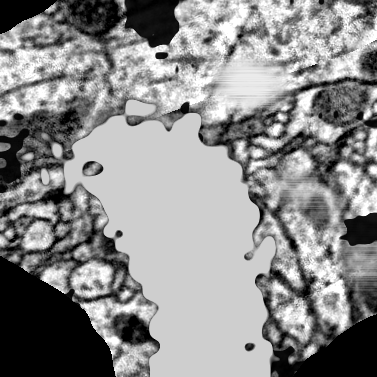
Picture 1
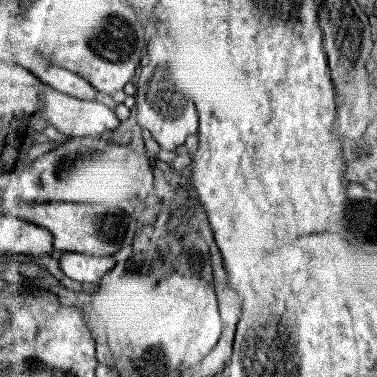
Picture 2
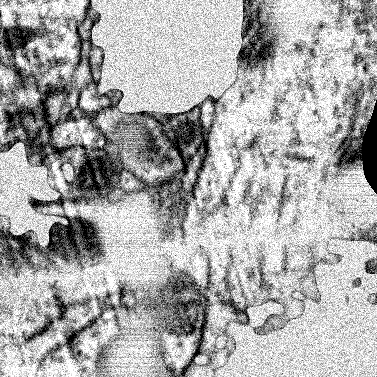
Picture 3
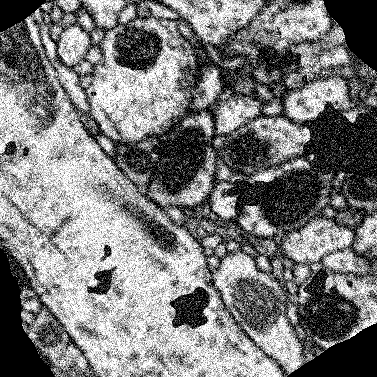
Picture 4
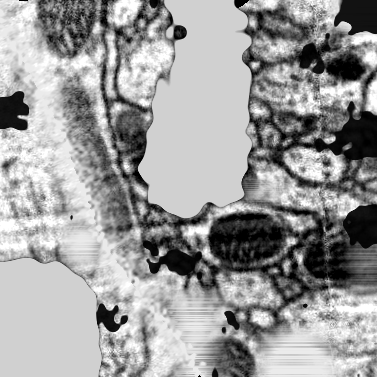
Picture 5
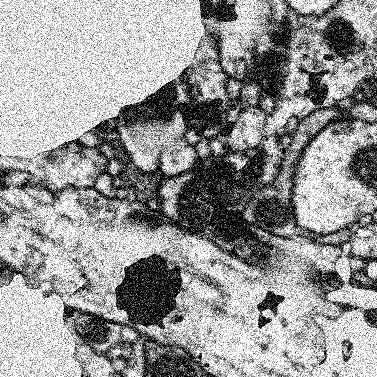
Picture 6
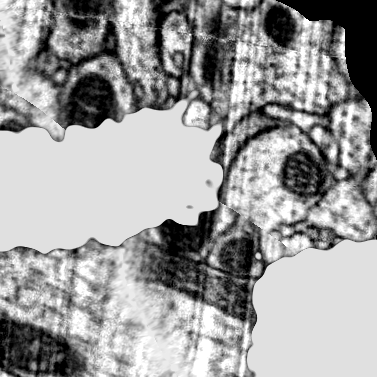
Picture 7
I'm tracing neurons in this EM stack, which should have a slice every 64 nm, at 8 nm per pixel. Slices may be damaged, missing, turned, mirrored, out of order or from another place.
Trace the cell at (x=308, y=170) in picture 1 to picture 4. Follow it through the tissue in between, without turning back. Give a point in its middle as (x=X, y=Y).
(x=225, y=200)

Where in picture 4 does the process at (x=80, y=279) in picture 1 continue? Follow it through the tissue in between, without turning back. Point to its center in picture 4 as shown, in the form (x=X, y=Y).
(x=145, y=10)

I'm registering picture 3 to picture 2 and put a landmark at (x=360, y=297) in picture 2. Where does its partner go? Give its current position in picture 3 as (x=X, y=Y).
(x=346, y=94)

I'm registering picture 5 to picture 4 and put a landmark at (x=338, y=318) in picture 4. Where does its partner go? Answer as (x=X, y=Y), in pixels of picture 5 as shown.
(x=232, y=370)

